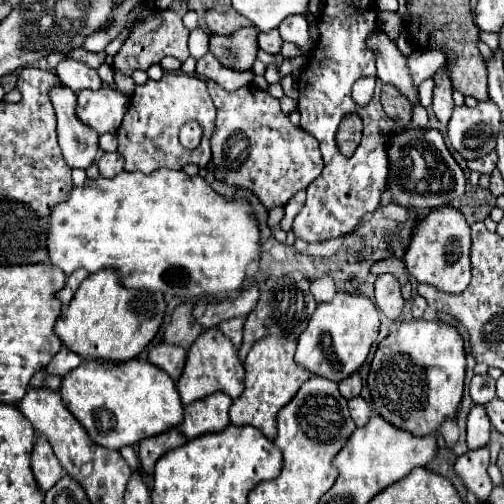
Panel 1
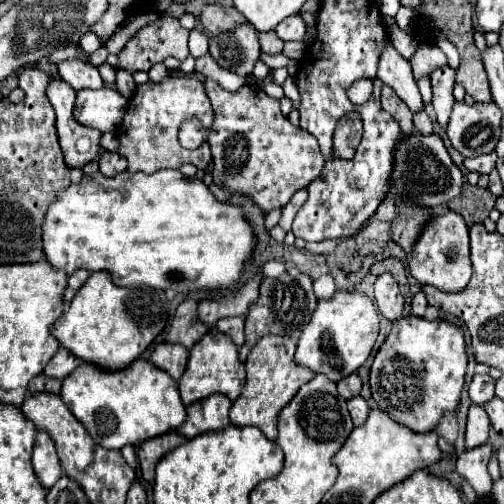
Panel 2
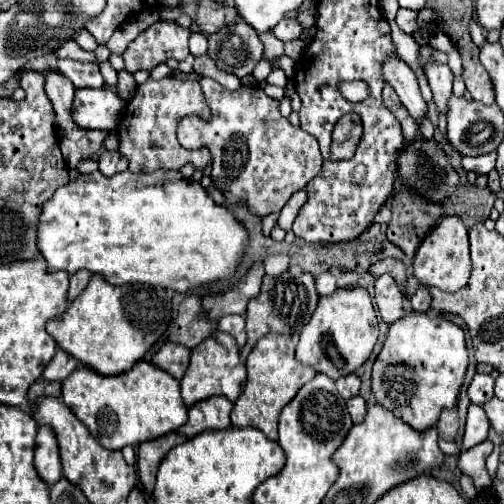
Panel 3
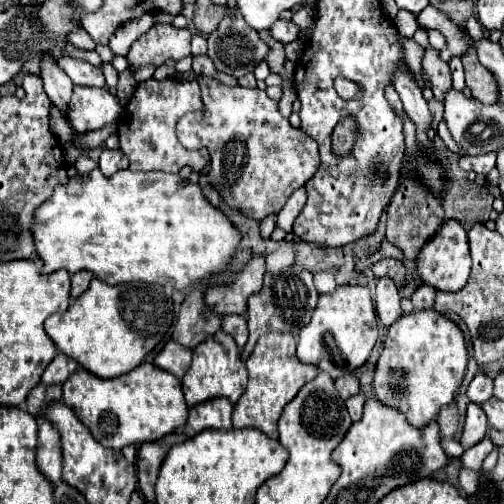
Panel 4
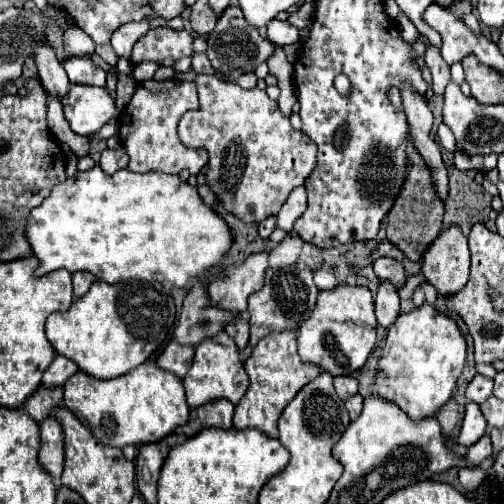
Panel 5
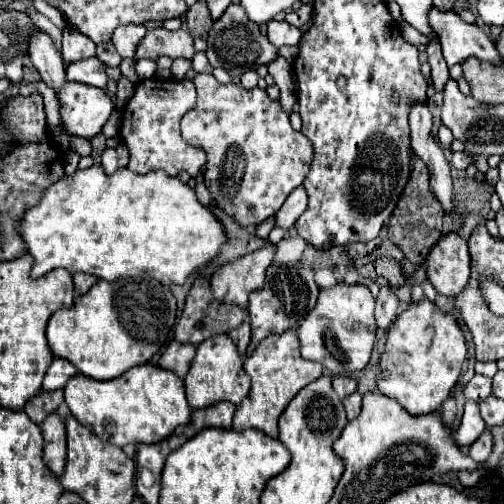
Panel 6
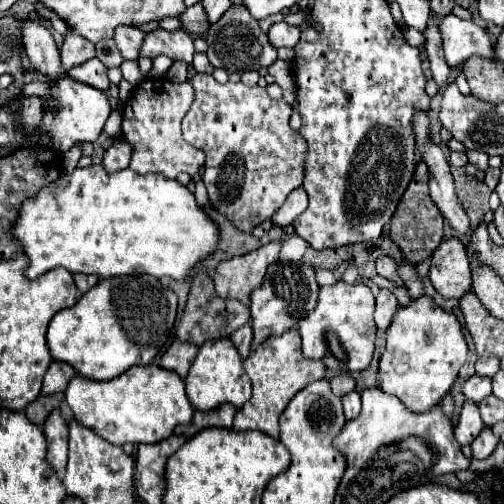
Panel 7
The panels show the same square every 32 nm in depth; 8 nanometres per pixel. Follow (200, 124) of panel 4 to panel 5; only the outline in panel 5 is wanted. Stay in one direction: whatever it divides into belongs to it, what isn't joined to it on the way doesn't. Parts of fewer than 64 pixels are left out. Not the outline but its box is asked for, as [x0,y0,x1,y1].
[178,74,316,222]

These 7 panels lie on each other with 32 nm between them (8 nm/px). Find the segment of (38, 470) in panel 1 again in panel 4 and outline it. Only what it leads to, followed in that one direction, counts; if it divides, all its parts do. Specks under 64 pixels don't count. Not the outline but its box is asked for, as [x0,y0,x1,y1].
[36,422,62,484]

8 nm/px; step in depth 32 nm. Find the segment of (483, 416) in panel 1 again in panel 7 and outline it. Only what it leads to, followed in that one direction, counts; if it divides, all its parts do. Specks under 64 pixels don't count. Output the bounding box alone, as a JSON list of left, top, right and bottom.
[454,400,484,446]

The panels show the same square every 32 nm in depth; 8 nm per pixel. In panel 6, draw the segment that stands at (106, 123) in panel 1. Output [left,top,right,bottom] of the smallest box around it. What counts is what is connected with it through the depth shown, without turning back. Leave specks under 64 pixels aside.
[58,82,114,138]

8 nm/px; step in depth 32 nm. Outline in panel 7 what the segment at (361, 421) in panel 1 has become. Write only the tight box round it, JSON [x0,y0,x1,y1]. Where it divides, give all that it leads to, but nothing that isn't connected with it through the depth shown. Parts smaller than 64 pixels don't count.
[342,392,360,420]

